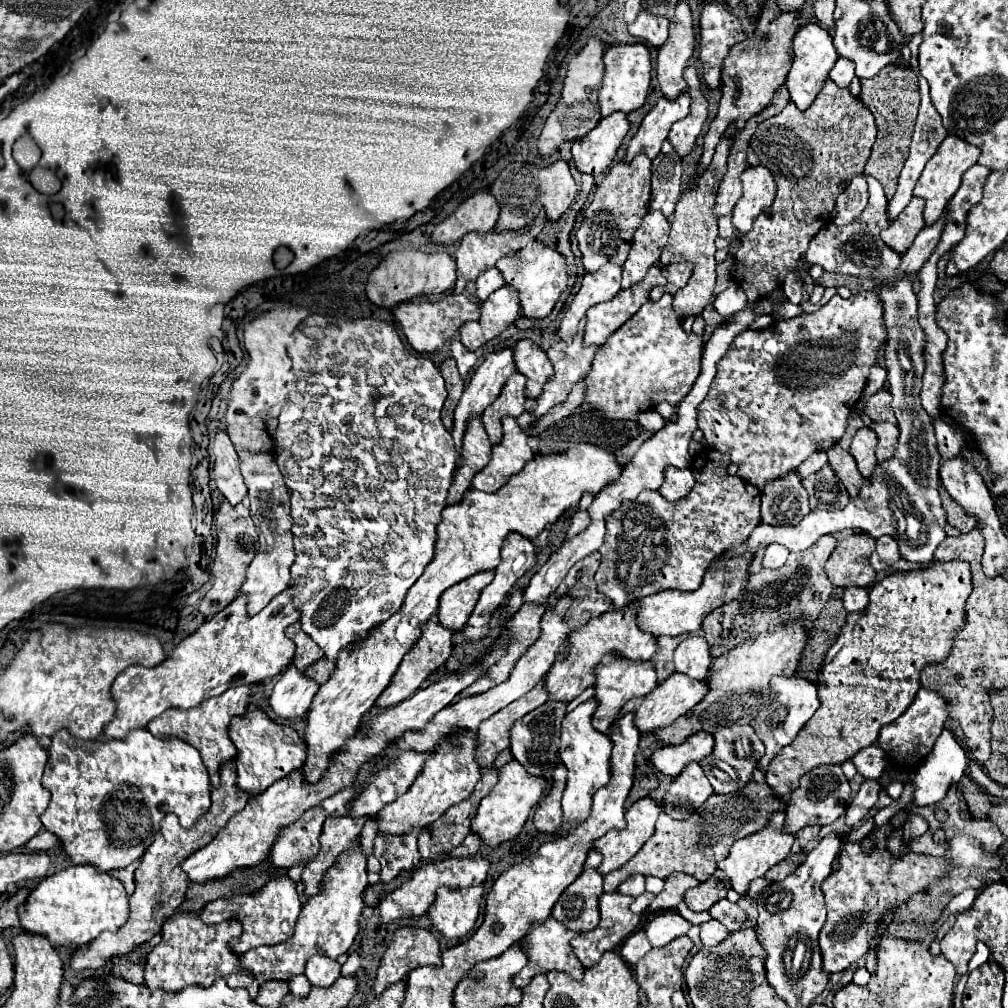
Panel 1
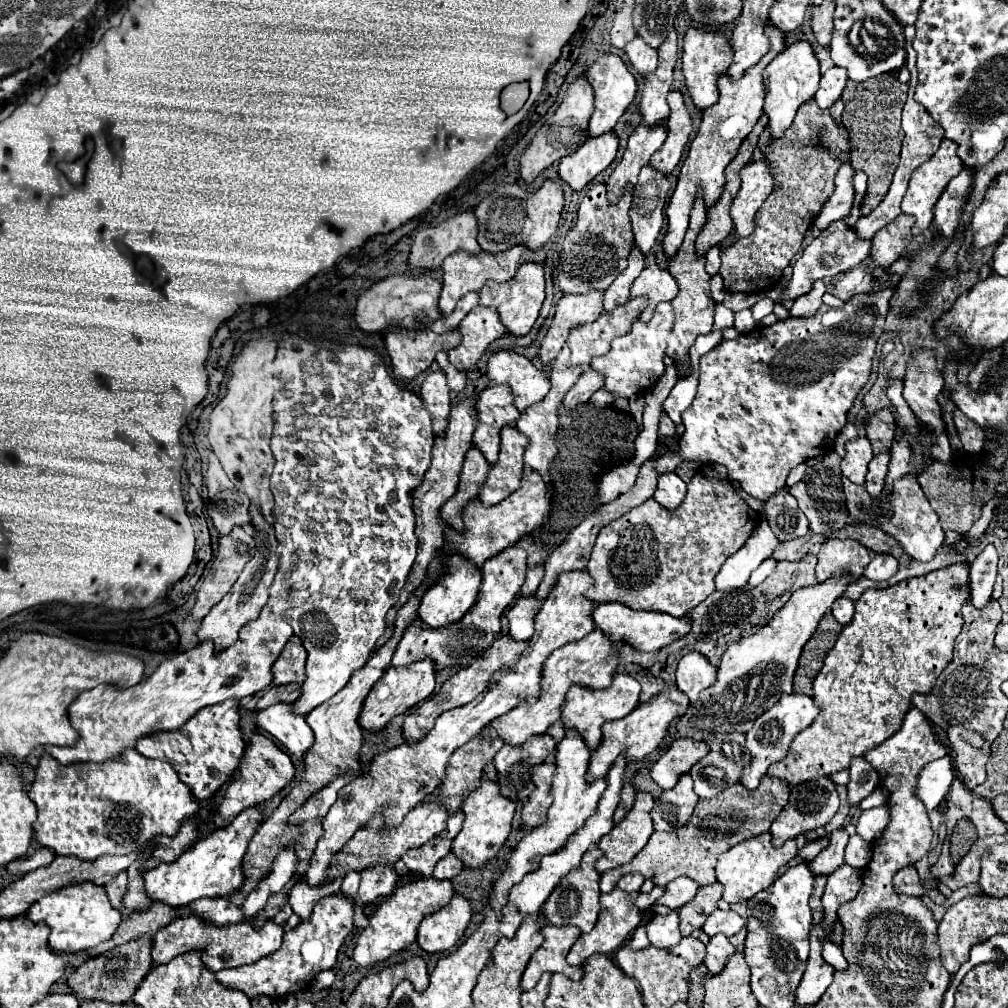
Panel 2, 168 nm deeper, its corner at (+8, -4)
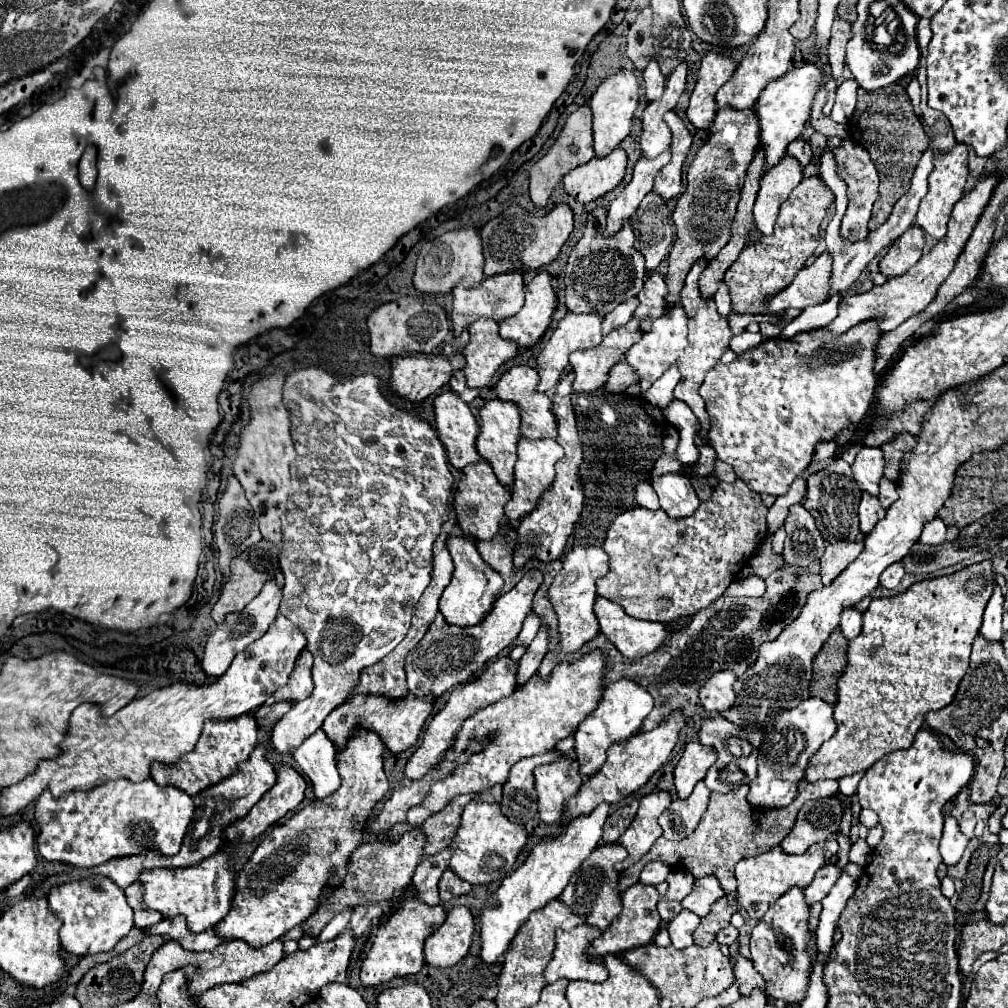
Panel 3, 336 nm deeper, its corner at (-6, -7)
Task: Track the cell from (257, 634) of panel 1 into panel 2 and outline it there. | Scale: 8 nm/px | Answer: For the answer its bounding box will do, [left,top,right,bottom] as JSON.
[34,606,292,764]

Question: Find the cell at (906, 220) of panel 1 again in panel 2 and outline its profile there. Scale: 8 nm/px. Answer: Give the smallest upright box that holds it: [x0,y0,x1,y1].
[870,214,914,268]

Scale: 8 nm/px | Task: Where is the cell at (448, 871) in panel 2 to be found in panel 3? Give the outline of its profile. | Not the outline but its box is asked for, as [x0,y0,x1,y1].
[438,871,470,901]

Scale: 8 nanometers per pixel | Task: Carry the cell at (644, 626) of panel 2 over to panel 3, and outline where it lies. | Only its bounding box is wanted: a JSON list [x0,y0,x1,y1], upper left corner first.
[594,597,670,659]

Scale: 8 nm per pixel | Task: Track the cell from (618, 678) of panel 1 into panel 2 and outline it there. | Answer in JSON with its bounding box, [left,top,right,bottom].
[562,674,640,750]

